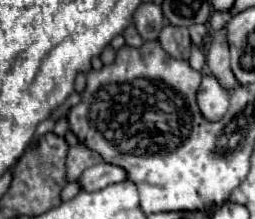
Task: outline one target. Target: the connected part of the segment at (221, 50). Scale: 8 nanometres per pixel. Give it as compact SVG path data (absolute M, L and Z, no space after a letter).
M222 27L220 31L216 31L212 35L212 43L208 45L208 55L206 55L206 63L212 71L212 75L218 75L218 79L222 79L222 83L226 83L226 87L234 87L236 79L234 73L230 71L230 59L228 59L228 39L226 39L226 27Z

